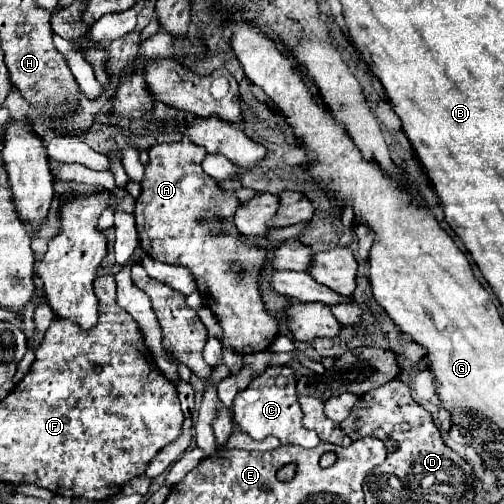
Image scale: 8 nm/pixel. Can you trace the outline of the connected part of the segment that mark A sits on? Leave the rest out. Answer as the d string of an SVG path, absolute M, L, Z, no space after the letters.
M183 137L181 141L159 143L151 147L149 167L145 169L145 179L141 183L143 191L137 197L133 215L135 215L135 225L137 225L143 251L153 259L185 265L191 269L205 305L215 313L223 329L223 345L229 351L243 357L249 353L259 353L269 349L279 331L279 319L271 311L267 311L259 289L259 277L265 265L267 249L253 245L241 233L237 233L237 227L233 225L233 211L237 211L241 203L231 189L223 189L219 181L203 173L201 161L205 157L207 157L207 149L201 145L195 145L187 137Z

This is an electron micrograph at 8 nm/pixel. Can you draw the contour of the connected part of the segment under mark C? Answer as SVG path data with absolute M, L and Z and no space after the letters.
M269 367L265 373L259 373L253 377L249 386L239 393L233 401L233 413L235 413L235 423L241 427L241 431L249 433L255 441L265 439L267 435L275 435L281 443L291 443L291 445L301 445L301 447L317 447L319 437L305 429L302 425L303 413L297 401L297 391L295 391L295 373L289 367Z

